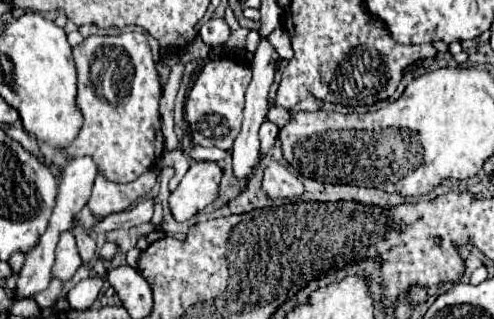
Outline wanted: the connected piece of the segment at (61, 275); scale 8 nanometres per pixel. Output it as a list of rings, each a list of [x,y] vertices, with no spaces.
[[[62,233],[60,243],[56,247],[56,263],[54,263],[52,275],[62,281],[68,281],[68,279],[72,279],[72,275],[78,271],[80,265],[82,265],[82,261],[80,261],[80,255],[76,249],[74,235]]]

